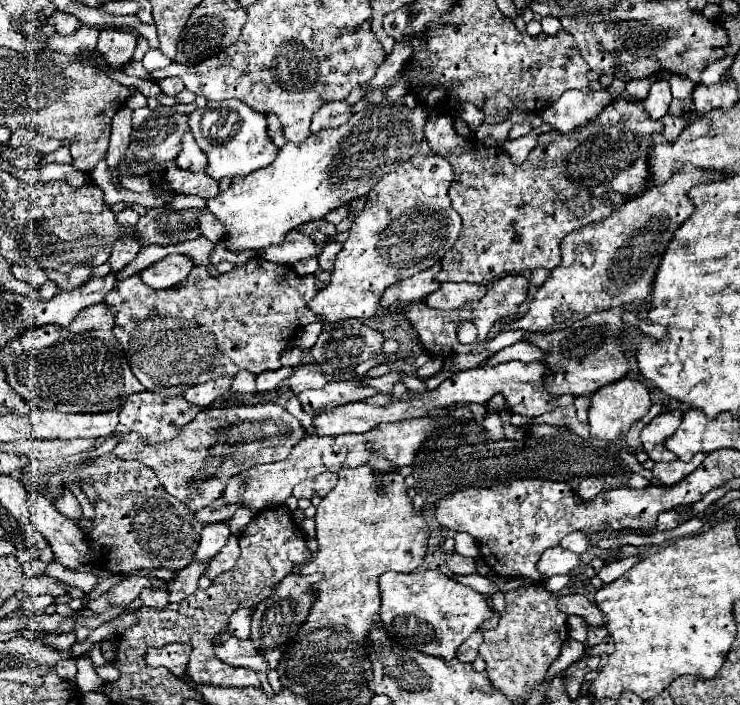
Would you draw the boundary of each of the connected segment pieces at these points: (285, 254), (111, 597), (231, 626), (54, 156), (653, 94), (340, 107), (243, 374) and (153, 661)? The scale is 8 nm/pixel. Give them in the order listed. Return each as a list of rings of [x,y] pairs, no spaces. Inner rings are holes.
[[[295,229],[287,235],[287,239],[281,245],[267,247],[267,251],[259,251],[267,261],[281,263],[281,265],[293,265],[295,261],[315,257],[321,253],[321,245],[315,243],[307,233],[301,229]]]
[[[129,577],[121,583],[117,583],[115,587],[111,587],[109,591],[105,591],[101,597],[97,599],[89,599],[85,603],[87,609],[91,609],[93,613],[103,613],[107,611],[109,607],[127,607],[139,593],[143,587],[149,587],[149,579],[147,577]]]
[[[237,609],[227,623],[227,631],[239,639],[249,639],[249,621],[251,621],[251,609]]]
[[[59,147],[57,151],[45,155],[43,159],[45,159],[45,163],[49,163],[49,161],[57,161],[57,163],[71,163],[71,155],[69,155],[69,149],[67,149],[67,147]]]
[[[655,81],[649,95],[641,101],[643,107],[645,107],[645,113],[651,117],[651,119],[661,119],[667,109],[669,109],[669,103],[671,103],[671,87],[667,81]]]
[[[331,101],[315,113],[313,123],[311,123],[311,135],[317,135],[323,129],[339,127],[347,123],[349,117],[351,117],[351,107],[345,101]]]
[[[239,371],[233,377],[231,393],[253,393],[255,391],[255,375],[249,371]]]
[[[169,643],[163,649],[147,651],[147,663],[151,667],[167,667],[177,677],[183,677],[189,653],[191,653],[191,647],[181,643]]]

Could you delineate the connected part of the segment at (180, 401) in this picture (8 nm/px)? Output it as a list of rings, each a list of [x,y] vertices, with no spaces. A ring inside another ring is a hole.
[[[143,391],[143,393],[135,393],[129,395],[123,403],[123,407],[119,409],[119,423],[125,425],[127,429],[139,433],[145,441],[149,443],[157,443],[157,441],[165,441],[165,439],[173,439],[179,429],[185,423],[189,423],[203,407],[195,407],[191,403],[187,403],[181,395],[173,395],[173,397],[165,397],[153,391]]]

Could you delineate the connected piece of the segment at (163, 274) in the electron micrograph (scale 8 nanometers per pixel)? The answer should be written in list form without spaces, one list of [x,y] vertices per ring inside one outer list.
[[[167,255],[165,259],[153,263],[151,267],[143,269],[139,273],[141,281],[149,287],[155,287],[155,289],[167,289],[167,287],[173,287],[177,283],[181,283],[189,271],[193,269],[193,263],[189,257],[185,255]]]

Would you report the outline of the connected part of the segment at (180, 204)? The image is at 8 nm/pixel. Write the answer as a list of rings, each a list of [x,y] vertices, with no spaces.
[[[175,195],[169,205],[173,209],[203,209],[205,199],[201,199],[197,195]]]

